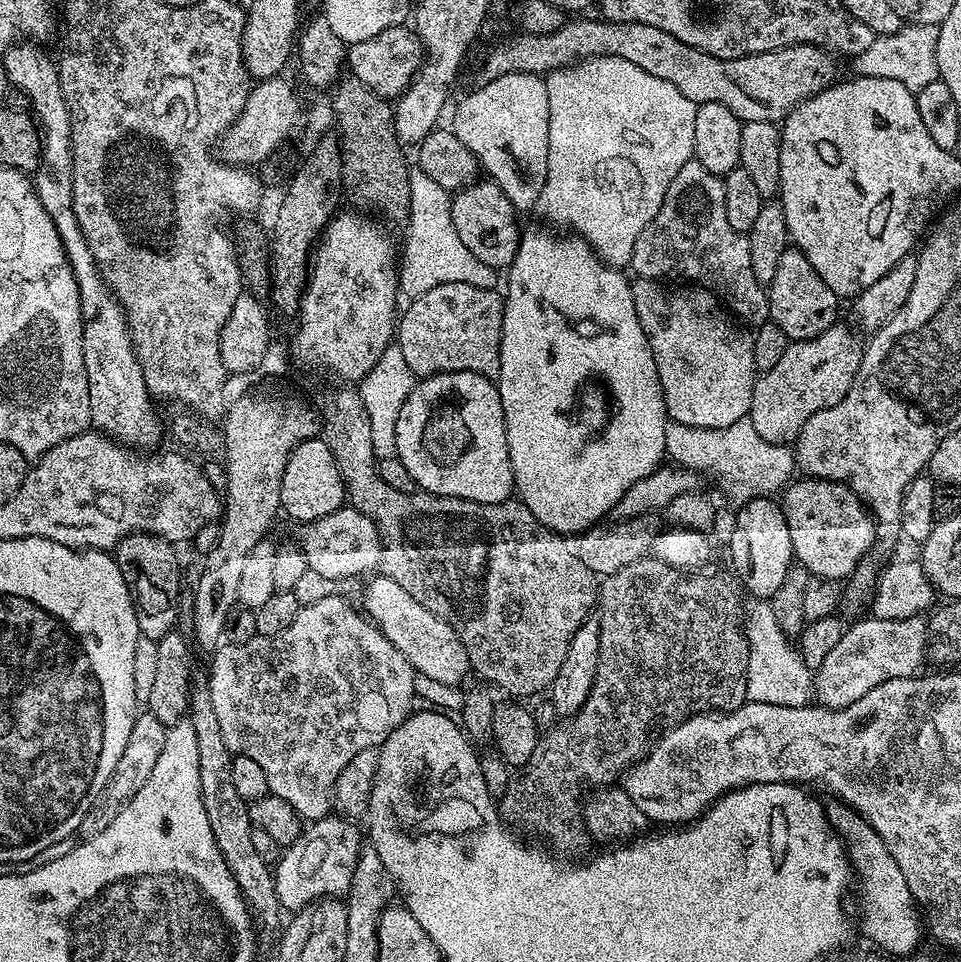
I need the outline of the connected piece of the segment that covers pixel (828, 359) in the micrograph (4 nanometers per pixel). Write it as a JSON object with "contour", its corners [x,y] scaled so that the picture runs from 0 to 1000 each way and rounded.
{"contour":[[[871,335],[847,351],[821,357],[814,373],[788,390],[777,436],[785,439],[785,447],[789,447],[797,459],[823,463],[835,443],[839,443],[843,430],[880,414],[899,370],[896,350],[883,341]]]}

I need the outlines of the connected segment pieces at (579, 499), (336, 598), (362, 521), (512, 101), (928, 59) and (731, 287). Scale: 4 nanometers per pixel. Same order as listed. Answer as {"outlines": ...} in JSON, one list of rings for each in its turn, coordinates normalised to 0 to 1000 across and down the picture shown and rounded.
{"outlines":[[[[569,236],[566,237],[554,237],[550,241],[548,238],[542,244],[539,264],[535,264],[535,272],[527,280],[529,300],[523,300],[522,304],[524,330],[518,402],[527,439],[531,484],[535,489],[536,515],[541,523],[548,526],[552,534],[556,534],[556,538],[564,543],[564,547],[568,547],[574,553],[598,555],[609,553],[610,550],[625,544],[636,533],[643,518],[647,518],[647,514],[651,514],[651,509],[660,505],[660,501],[672,497],[682,486],[688,485],[693,474],[691,465],[696,435],[691,421],[689,397],[685,393],[685,380],[681,380],[681,368],[676,364],[672,343],[668,343],[668,335],[664,335],[664,322],[660,322],[660,306],[655,288],[649,288],[650,284],[646,280],[636,279],[629,273],[604,245],[580,243]]],[[[353,617],[334,622],[332,626],[315,629],[310,634],[306,647],[302,647],[302,651],[298,651],[298,655],[293,655],[293,659],[288,661],[266,660],[260,667],[251,669],[230,668],[224,675],[223,681],[225,683],[221,686],[221,700],[214,704],[214,710],[219,717],[219,730],[223,734],[223,742],[227,745],[227,756],[231,759],[231,767],[235,767],[235,775],[245,785],[264,788],[264,792],[268,792],[268,796],[273,796],[273,801],[277,805],[280,824],[297,831],[316,854],[333,852],[347,843],[345,818],[350,816],[352,805],[356,805],[356,800],[360,800],[360,796],[366,791],[368,784],[374,784],[382,778],[394,779],[395,774],[400,772],[400,768],[427,743],[431,736],[429,728],[434,727],[434,698],[411,674],[410,668],[399,661],[378,635],[371,632],[370,636],[369,630],[364,625],[357,624]]],[[[359,526],[339,534],[339,538],[313,544],[310,567],[316,574],[323,593],[331,593],[341,603],[353,605],[360,599],[375,599],[378,595],[390,596],[395,589],[398,571],[391,544],[371,528]]],[[[536,75],[498,89],[476,110],[469,136],[494,160],[507,186],[522,193],[522,202],[537,217],[557,217],[570,176],[572,114],[566,79]]],[[[945,25],[928,36],[912,37],[904,51],[886,61],[886,74],[893,79],[928,81],[948,96],[955,97],[977,82],[974,54],[977,34],[975,25]]],[[[723,164],[716,166],[714,173],[710,173],[710,177],[706,177],[706,181],[701,181],[701,185],[693,198],[693,206],[689,206],[689,214],[685,214],[685,222],[681,222],[681,227],[674,232],[674,237],[668,239],[668,243],[664,243],[664,252],[660,252],[660,264],[658,265],[656,279],[657,282],[662,282],[661,286],[667,291],[719,293],[721,296],[736,299],[737,302],[743,305],[745,311],[753,317],[754,321],[757,321],[767,334],[775,333],[776,336],[783,337],[778,339],[790,339],[800,332],[799,306],[796,296],[791,295],[789,289],[785,289],[785,279],[780,277],[780,256],[778,255],[778,246],[775,242],[764,239],[760,235],[759,229],[755,228],[755,198],[753,196],[753,188],[750,184],[743,182],[739,177],[735,177],[735,173],[730,173],[730,168],[726,168]]]]}

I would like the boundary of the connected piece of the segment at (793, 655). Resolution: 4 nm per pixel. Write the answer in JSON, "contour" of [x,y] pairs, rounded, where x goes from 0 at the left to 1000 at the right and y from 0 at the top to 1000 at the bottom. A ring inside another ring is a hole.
{"contour":[[[791,622],[779,623],[774,632],[772,648],[778,669],[778,728],[823,736],[842,731],[846,722],[845,696],[835,688],[831,675],[806,646],[802,627]]]}

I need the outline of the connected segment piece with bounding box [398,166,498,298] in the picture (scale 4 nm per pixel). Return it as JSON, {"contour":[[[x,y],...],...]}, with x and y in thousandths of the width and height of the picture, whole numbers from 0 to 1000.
{"contour":[[[433,173],[425,180],[427,189],[427,214],[422,226],[425,246],[418,249],[418,273],[414,279],[414,299],[425,310],[439,307],[457,295],[464,293],[485,293],[498,299],[516,299],[517,280],[506,277],[506,272],[497,272],[485,256],[481,256],[481,247],[470,234],[470,204],[467,196],[456,193],[447,181],[443,181]]]}

